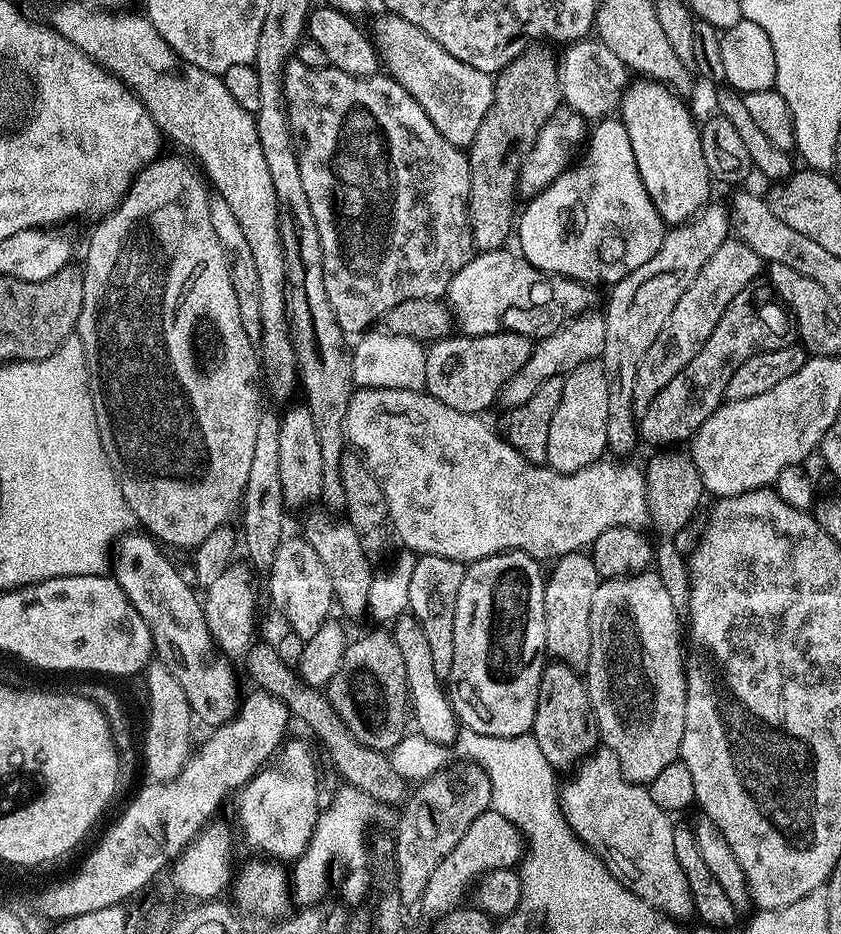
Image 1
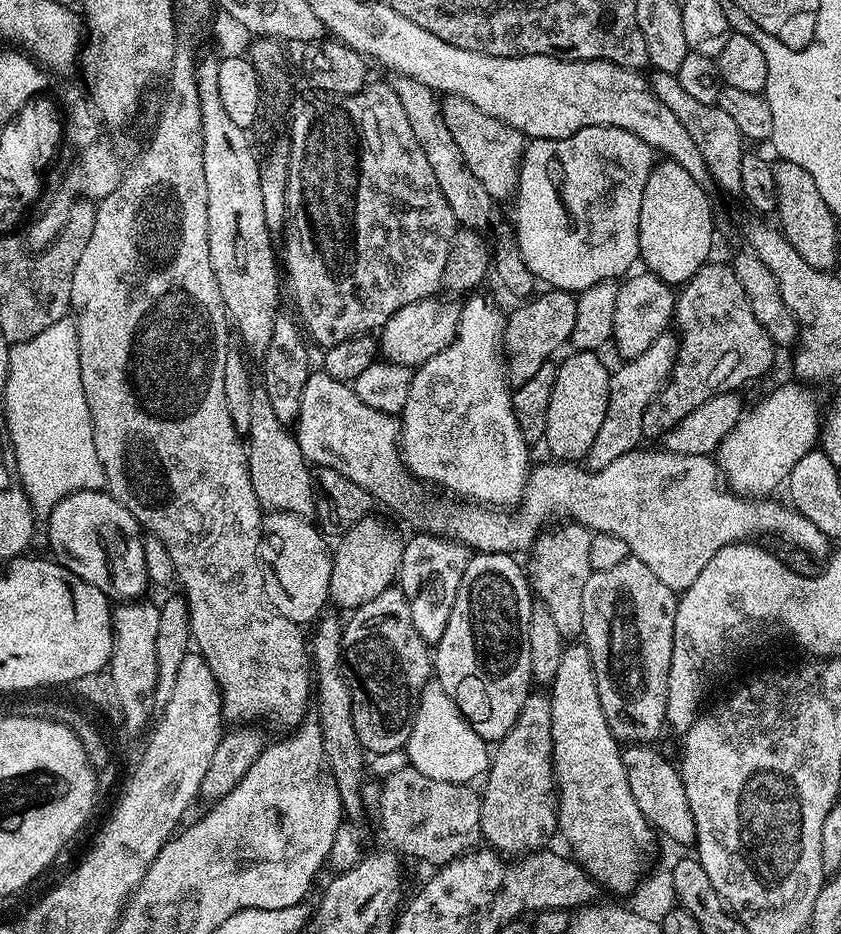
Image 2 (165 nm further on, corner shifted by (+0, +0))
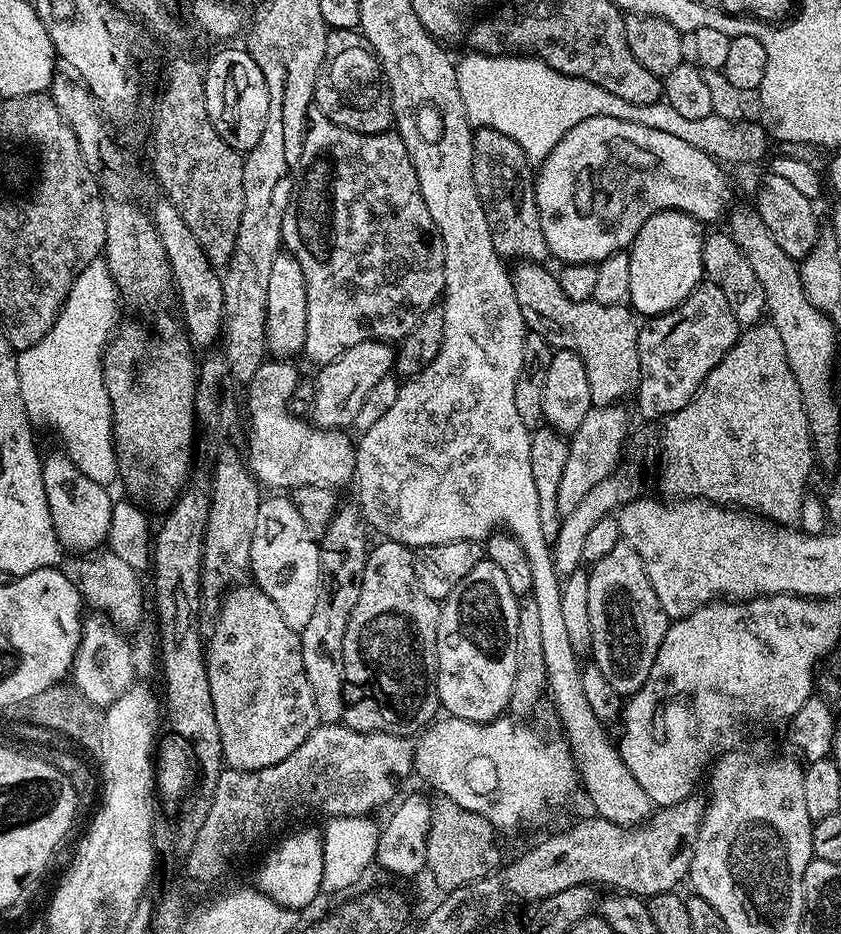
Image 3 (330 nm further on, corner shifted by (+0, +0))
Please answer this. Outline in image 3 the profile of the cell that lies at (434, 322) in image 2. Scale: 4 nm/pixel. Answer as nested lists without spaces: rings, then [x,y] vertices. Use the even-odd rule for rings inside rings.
[[[367,340],[360,342],[358,346],[350,346],[346,354],[334,358],[334,362],[323,365],[317,371],[320,373],[316,376],[316,397],[312,400],[311,419],[315,427],[344,430],[355,425],[358,410],[366,394],[370,394],[375,384],[382,382],[382,378],[386,378],[393,371],[395,362],[396,353],[391,343],[383,340]]]

